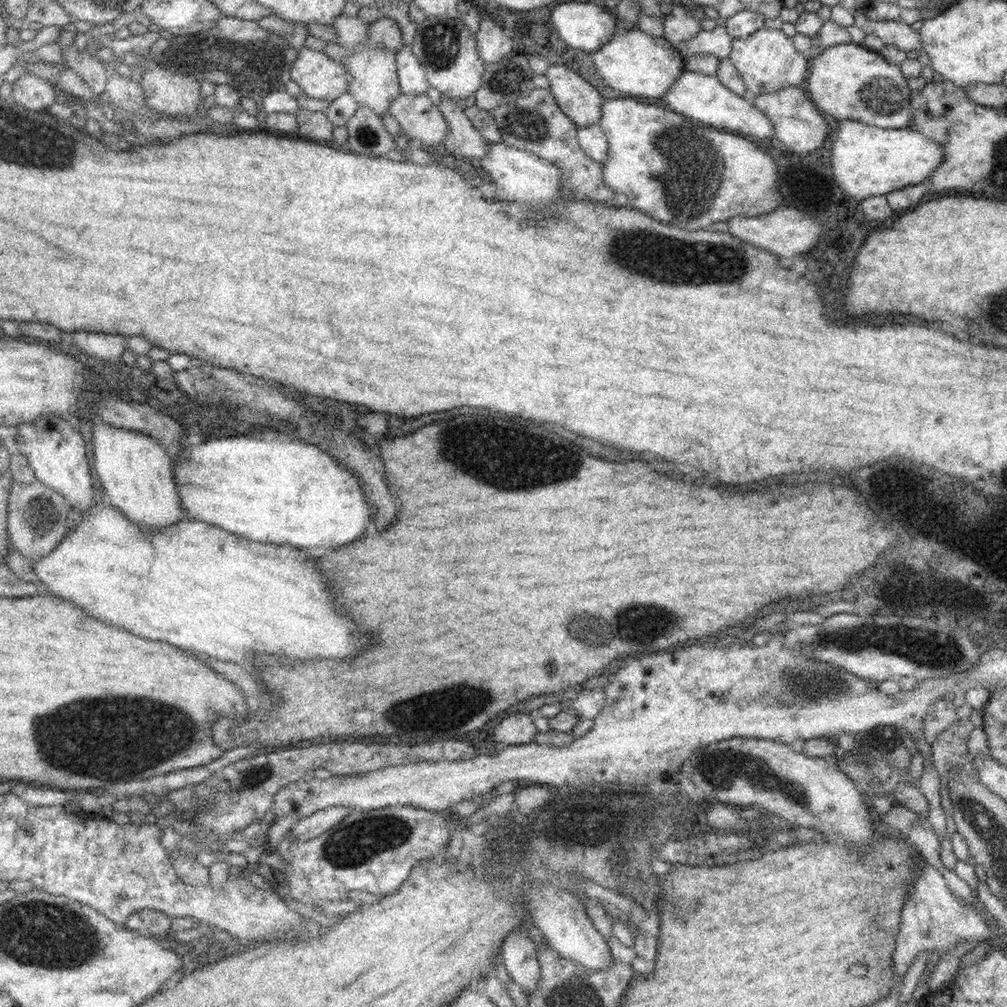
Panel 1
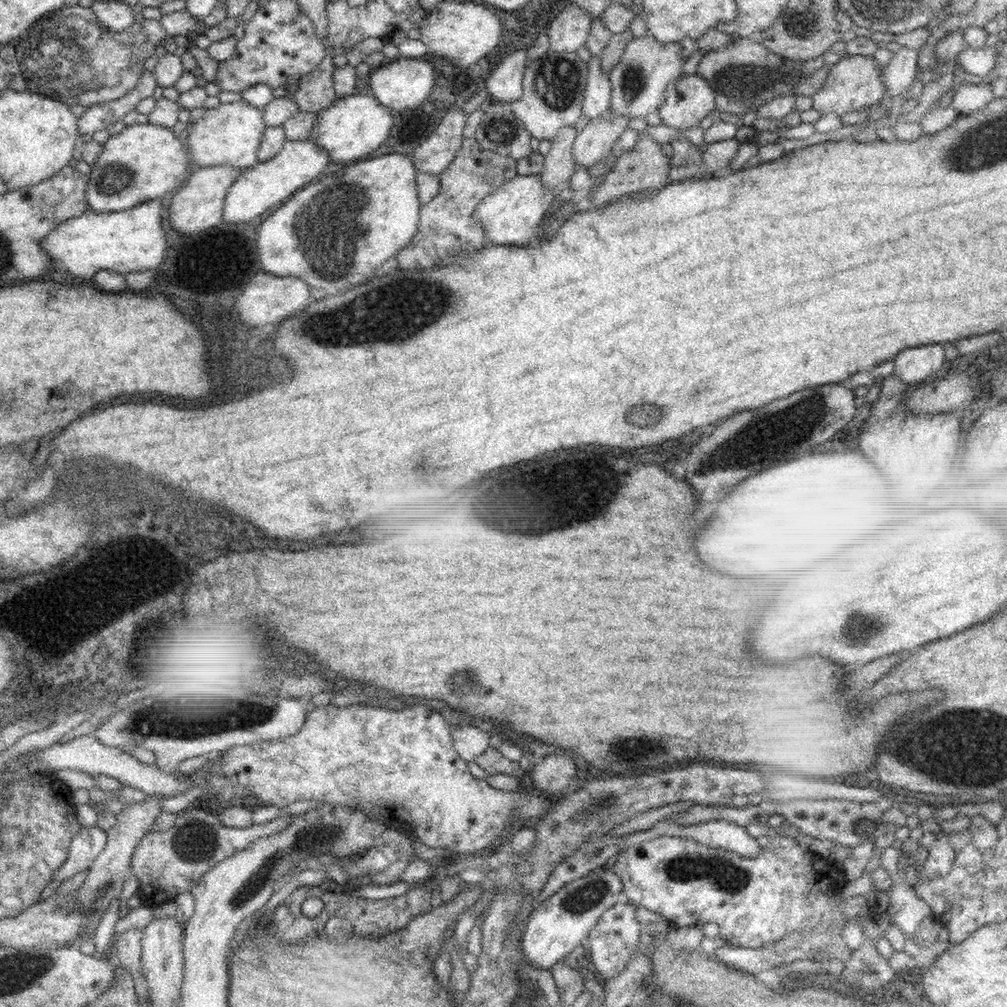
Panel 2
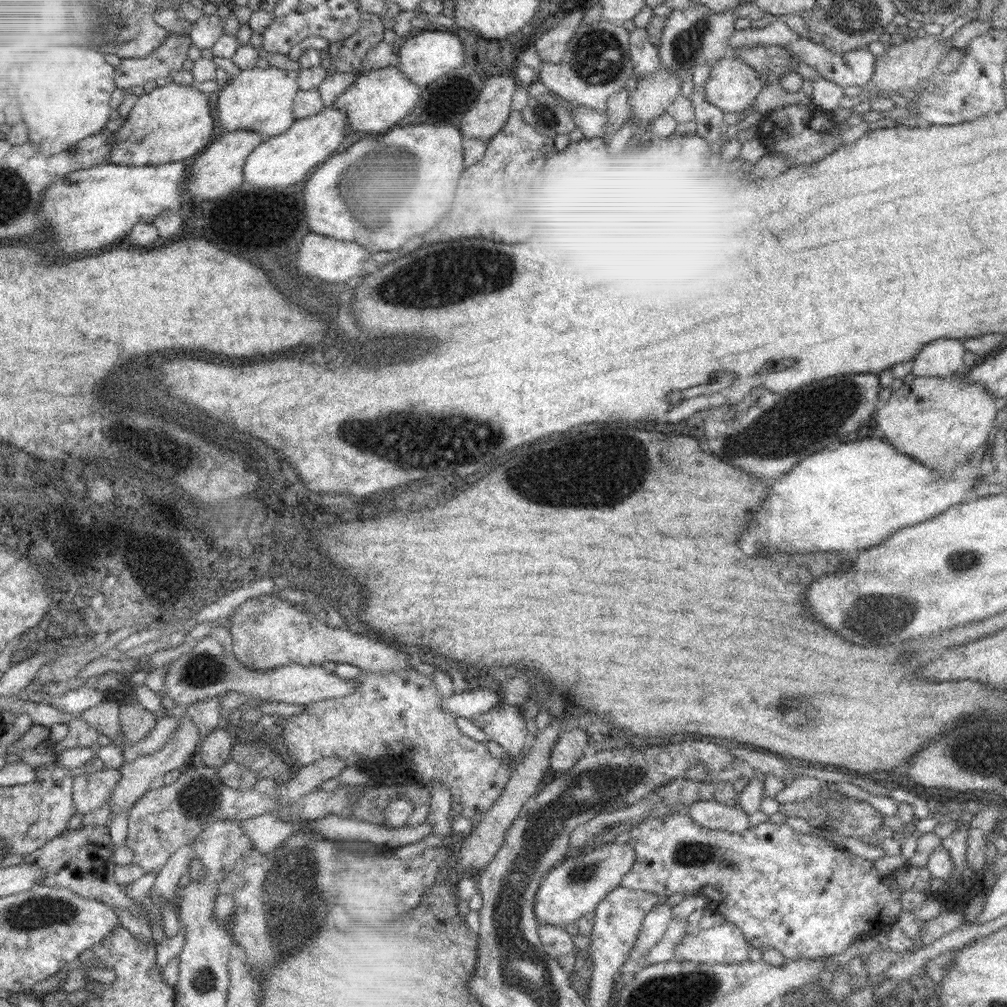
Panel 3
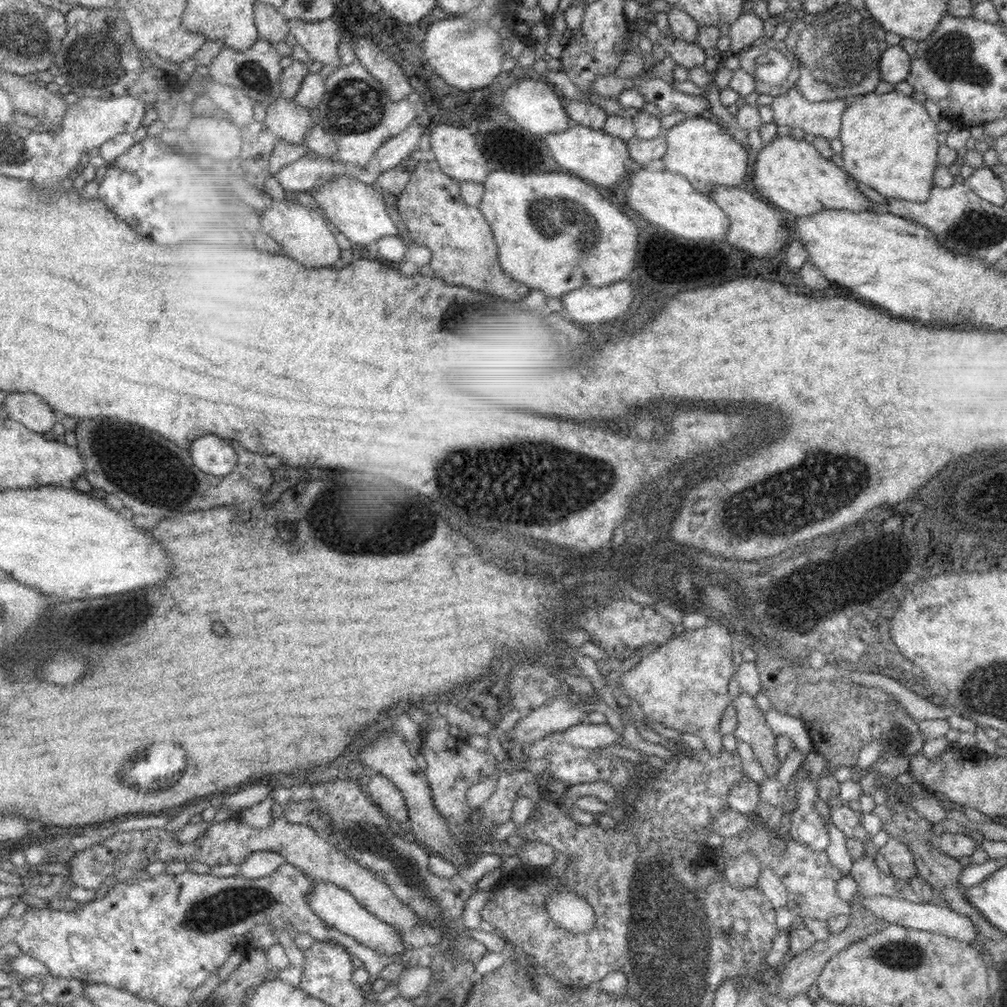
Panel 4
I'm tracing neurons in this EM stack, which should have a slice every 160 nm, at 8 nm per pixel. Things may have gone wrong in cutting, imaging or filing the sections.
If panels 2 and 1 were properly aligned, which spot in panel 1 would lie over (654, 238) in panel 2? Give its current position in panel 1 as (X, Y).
(361, 205)

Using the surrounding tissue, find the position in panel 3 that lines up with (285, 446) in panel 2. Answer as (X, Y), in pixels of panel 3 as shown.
(309, 407)

